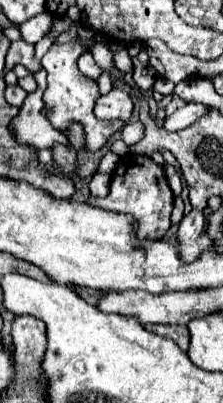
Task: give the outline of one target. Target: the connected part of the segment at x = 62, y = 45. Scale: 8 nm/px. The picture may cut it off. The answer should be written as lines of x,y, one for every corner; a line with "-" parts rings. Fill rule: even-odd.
74,29
62,33
52,43
50,51
42,59
42,67
48,71
48,87
44,91
44,105
52,107
50,121
60,131
64,131
70,125
70,121
80,121
84,125
84,131
86,131
86,149
98,151
110,139
110,135
114,135
118,129
124,127
124,121
120,121
120,119
116,119
116,121
100,121
92,113
94,103
100,97
100,91
98,91
98,83
94,79
82,75
78,65
76,65
76,59
78,59
78,55
82,51
84,49
80,47
78,35
76,35

